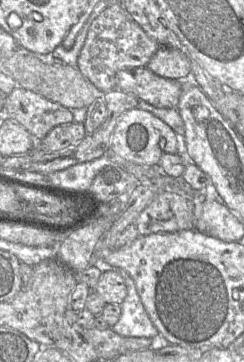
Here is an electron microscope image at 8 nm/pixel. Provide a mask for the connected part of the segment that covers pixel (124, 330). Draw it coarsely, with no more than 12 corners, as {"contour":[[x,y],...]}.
{"contour":[[121,268],[127,296],[121,316],[110,327],[122,337],[161,339],[137,293]]}

